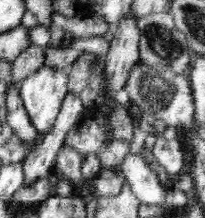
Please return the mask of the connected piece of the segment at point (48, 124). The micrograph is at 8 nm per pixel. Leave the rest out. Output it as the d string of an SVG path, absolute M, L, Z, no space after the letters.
M44 65L21 81L20 97L40 136L52 130L64 96L69 91L68 84L67 70Z

